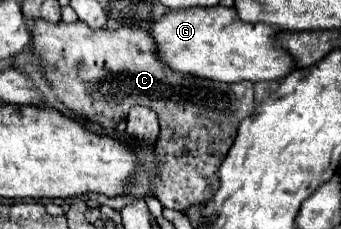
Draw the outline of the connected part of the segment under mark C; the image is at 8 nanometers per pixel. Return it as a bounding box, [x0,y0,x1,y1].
[30,20,254,210]

